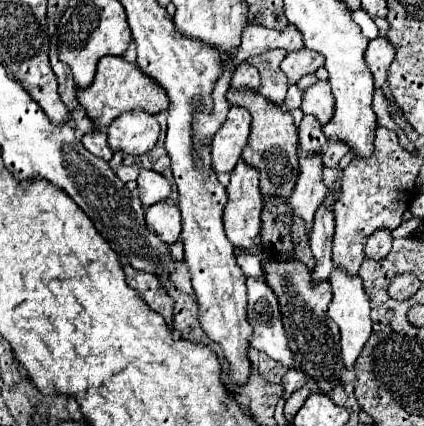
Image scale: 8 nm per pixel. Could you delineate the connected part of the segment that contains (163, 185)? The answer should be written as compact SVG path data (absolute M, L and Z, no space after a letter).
M141 169L137 177L137 187L139 187L139 199L145 207L151 207L153 203L165 201L169 197L171 185L169 181L151 169Z

